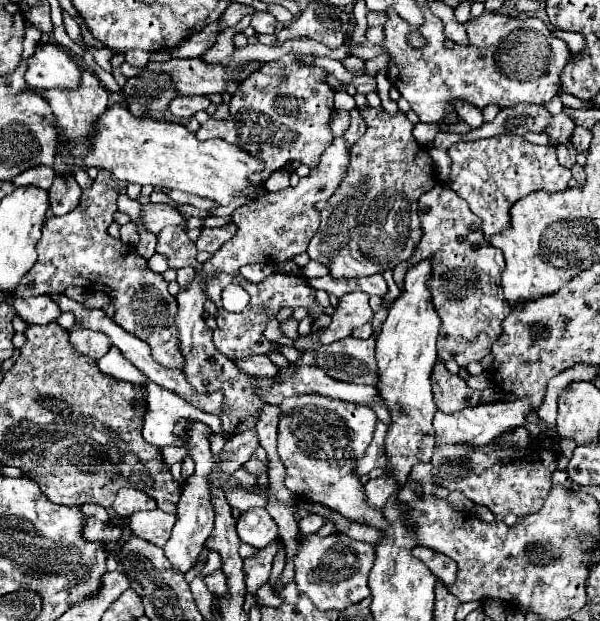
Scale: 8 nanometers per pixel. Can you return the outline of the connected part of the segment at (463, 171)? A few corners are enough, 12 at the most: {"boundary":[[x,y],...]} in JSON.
{"boundary":[[458,142],[448,186],[488,240],[530,192],[568,188],[554,146]]}

